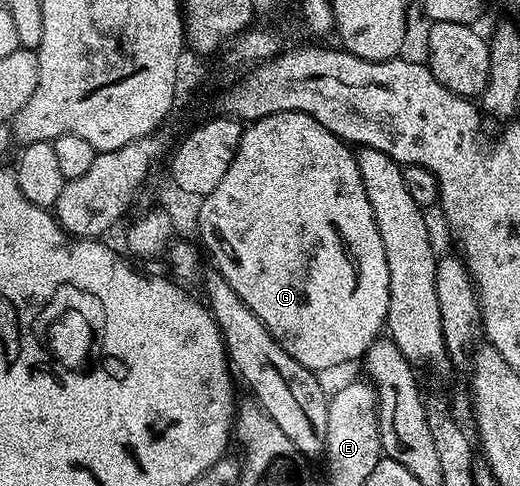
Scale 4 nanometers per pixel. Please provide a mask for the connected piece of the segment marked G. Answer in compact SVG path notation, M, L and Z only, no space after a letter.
M279 110L279 112L277 112L277 113L276 113L276 114L271 114L271 115L270 115L270 116L266 116L266 117L265 117L265 118L260 118L260 119L258 119L258 121L257 121L257 122L250 122L250 123L247 123L247 125L245 125L245 126L244 126L244 135L242 135L242 137L240 137L240 143L239 143L239 144L238 144L238 152L237 152L237 153L236 153L236 155L235 155L235 156L234 156L234 160L233 160L233 161L232 161L232 163L231 163L231 164L230 164L230 168L229 168L229 169L228 169L228 171L227 171L227 172L226 172L226 176L222 176L222 180L221 180L221 182L219 182L219 184L218 184L218 188L214 188L214 192L210 192L210 193L209 193L209 194L206 194L206 195L203 195L203 197L201 197L201 198L200 198L200 199L199 199L199 202L200 202L200 211L198 211L198 212L197 212L197 214L196 214L196 226L197 226L197 228L198 228L198 229L200 229L200 238L201 238L201 240L202 240L202 241L204 241L204 246L205 246L205 247L204 247L204 246L203 246L203 249L204 249L204 250L205 250L205 251L206 251L206 254L207 254L207 250L206 250L206 249L208 249L208 254L209 254L209 256L210 256L210 257L212 257L212 263L211 263L211 265L212 265L212 266L213 266L213 267L214 267L214 269L216 269L216 270L217 270L217 271L218 271L218 272L219 272L219 273L220 273L220 275L221 275L221 276L222 276L222 277L223 277L223 278L224 278L224 279L225 279L225 280L226 280L226 284L230 284L230 288L234 288L234 292L238 292L238 296L242 296L242 300L243 300L243 301L244 301L244 303L245 303L245 304L246 304L246 308L250 308L250 312L254 312L254 316L258 316L258 320L262 320L262 324L266 324L266 328L267 328L267 329L268 329L268 331L269 331L269 332L270 332L270 336L274 336L274 340L278 340L278 344L282 344L282 348L286 348L286 352L290 352L290 356L294 356L294 360L298 360L298 364L302 364L302 365L303 365L303 366L305 366L305 368L307 368L307 369L308 369L308 370L310 370L310 371L313 371L313 372L321 372L321 371L320 371L320 370L332 370L332 369L334 369L334 368L335 368L335 366L344 366L344 365L346 365L346 364L347 364L347 362L352 362L352 361L354 361L354 360L355 360L355 358L356 358L356 361L357 361L357 360L360 360L360 359L363 359L363 357L364 357L364 354L365 354L365 352L367 352L367 351L368 351L368 350L369 350L369 348L371 348L371 346L372 346L372 345L374 345L374 343L376 343L376 340L377 340L377 338L379 338L379 337L381 337L381 334L382 334L382 331L383 331L383 330L384 330L384 329L385 329L385 326L386 326L386 323L387 323L387 320L388 320L388 305L389 305L389 304L390 304L390 268L386 268L386 248L382 248L382 236L378 236L378 224L377 224L377 223L376 223L376 221L375 221L375 220L374 220L374 208L370 208L370 196L366 196L366 188L365 188L365 187L364 187L364 185L363 185L363 184L362 184L362 176L361 176L361 175L360 175L360 169L359 169L359 168L358 168L358 164L357 164L357 163L356 163L356 154L355 154L355 153L354 153L354 150L353 150L353 147L352 147L352 146L351 146L351 145L349 145L349 143L347 143L347 142L343 142L343 141L342 141L342 140L341 140L341 139L340 139L340 138L339 138L339 137L338 137L338 136L334 136L334 132L330 132L330 131L329 131L329 130L327 130L327 129L326 129L326 128L322 128L322 124L318 124L318 120L314 120L314 116L310 116L310 115L309 115L309 114L303 114L303 113L302 113L302 112L286 112L286 111L285 111L285 110Z

